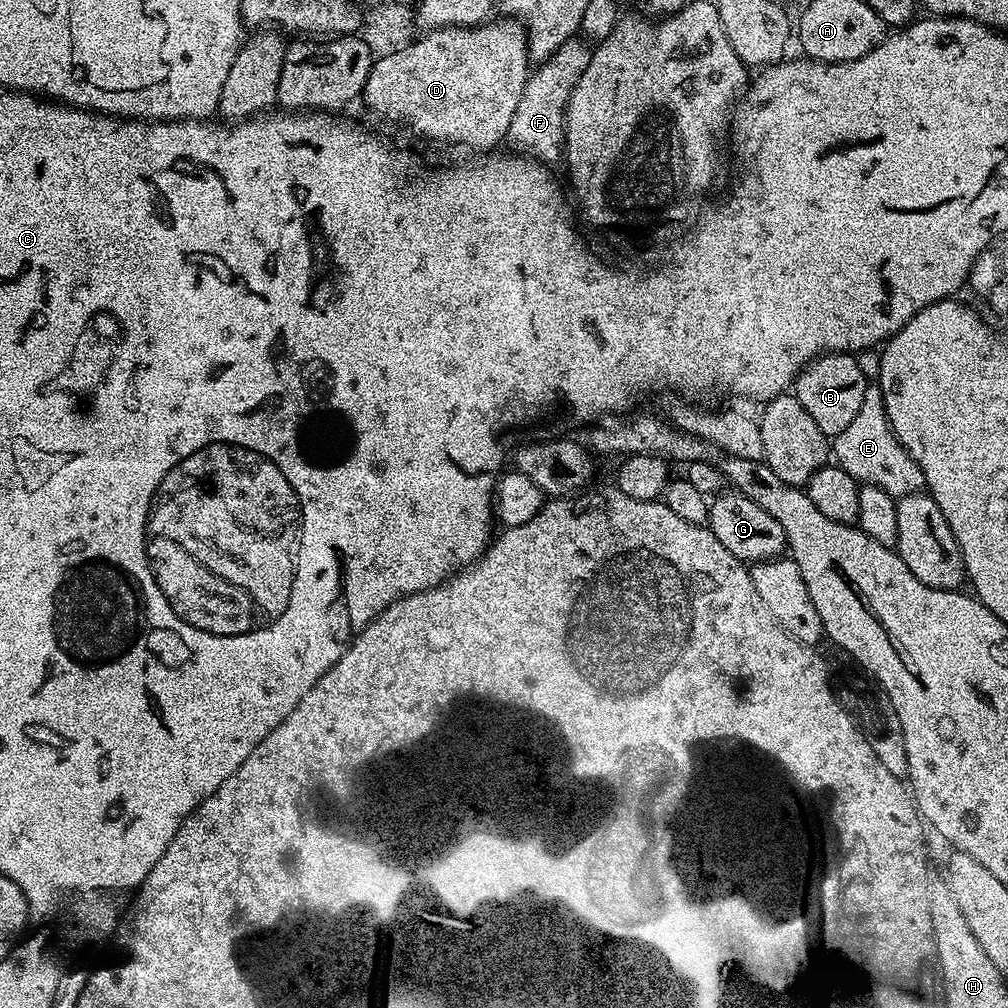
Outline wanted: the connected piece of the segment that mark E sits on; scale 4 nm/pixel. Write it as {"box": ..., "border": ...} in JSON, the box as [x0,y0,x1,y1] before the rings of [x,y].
{"box":[831,383,925,496],"border":[[[869,383],[858,415],[851,420],[850,426],[846,426],[846,430],[842,430],[842,434],[831,441],[831,455],[834,460],[836,458],[838,467],[846,470],[846,474],[850,474],[857,482],[878,486],[891,496],[915,496],[925,487],[924,475],[918,462],[914,462],[914,458],[892,433],[879,383]]]}

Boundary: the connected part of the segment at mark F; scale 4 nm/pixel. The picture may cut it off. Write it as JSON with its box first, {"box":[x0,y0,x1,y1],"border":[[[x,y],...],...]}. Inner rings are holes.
{"box":[507,39,591,164],"border":[[[581,39],[567,40],[548,60],[537,65],[523,88],[522,99],[514,110],[508,127],[507,141],[518,147],[515,149],[532,155],[546,164],[560,160],[564,145],[564,114],[570,94],[589,65],[591,51]]]}

